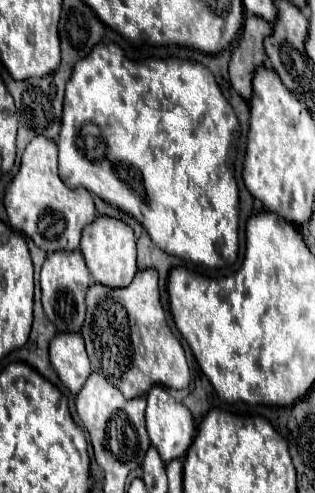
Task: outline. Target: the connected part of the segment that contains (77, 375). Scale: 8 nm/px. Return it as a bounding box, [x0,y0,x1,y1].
[49,332,91,394]

